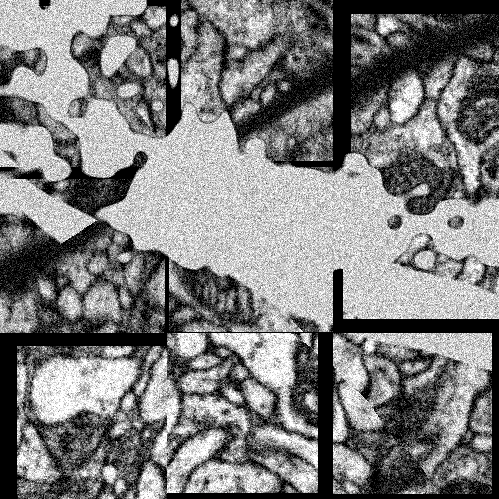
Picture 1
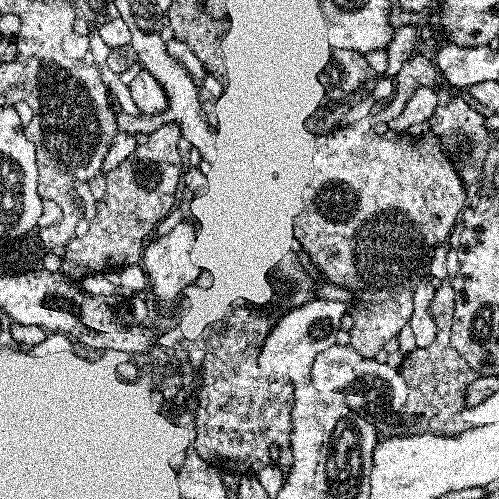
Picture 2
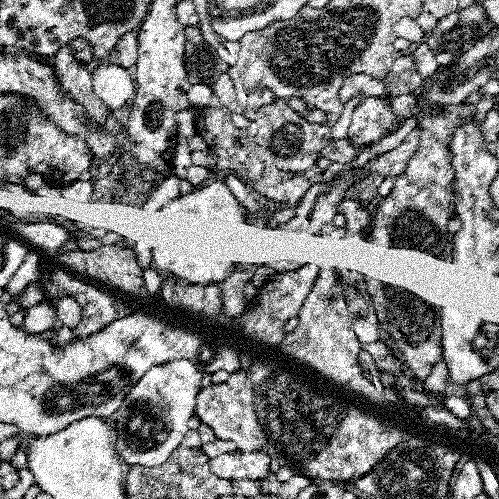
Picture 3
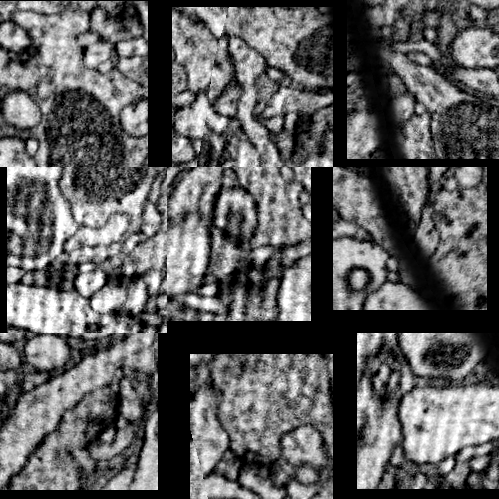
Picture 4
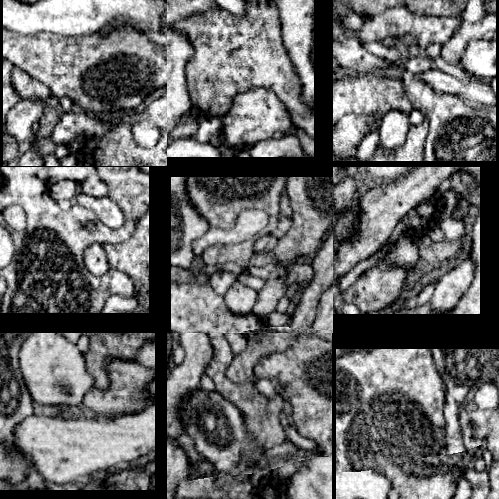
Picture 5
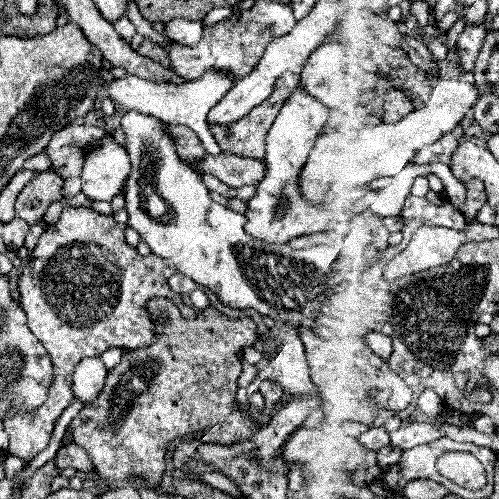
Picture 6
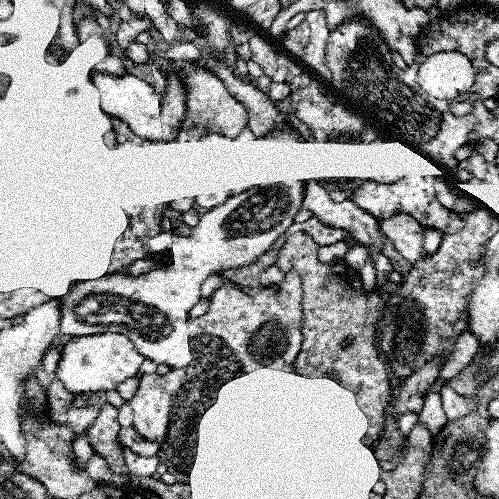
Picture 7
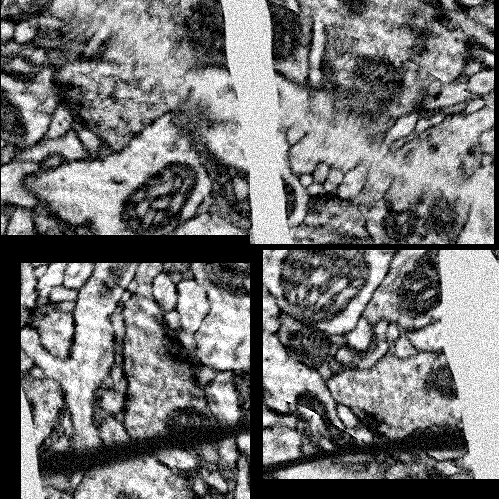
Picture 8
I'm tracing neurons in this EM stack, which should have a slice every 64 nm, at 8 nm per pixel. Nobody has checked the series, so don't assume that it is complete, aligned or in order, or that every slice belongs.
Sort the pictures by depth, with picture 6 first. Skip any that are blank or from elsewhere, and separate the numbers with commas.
6, 1, 7, 5, 4, 3, 2, 8

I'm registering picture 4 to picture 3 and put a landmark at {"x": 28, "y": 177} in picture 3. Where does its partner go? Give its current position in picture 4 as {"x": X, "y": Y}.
{"x": 105, "y": 447}

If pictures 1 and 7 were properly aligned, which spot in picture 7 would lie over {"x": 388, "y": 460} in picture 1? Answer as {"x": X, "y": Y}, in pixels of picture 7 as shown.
{"x": 37, "y": 368}

